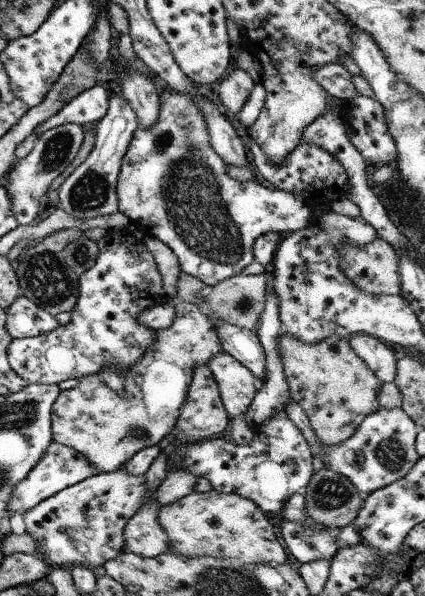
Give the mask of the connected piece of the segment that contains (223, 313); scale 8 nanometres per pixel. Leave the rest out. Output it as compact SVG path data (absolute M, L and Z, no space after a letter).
M240 274L227 278L207 289L203 297L205 298L205 313L211 313L216 319L220 319L223 323L234 325L240 329L254 330L265 301L263 274Z

